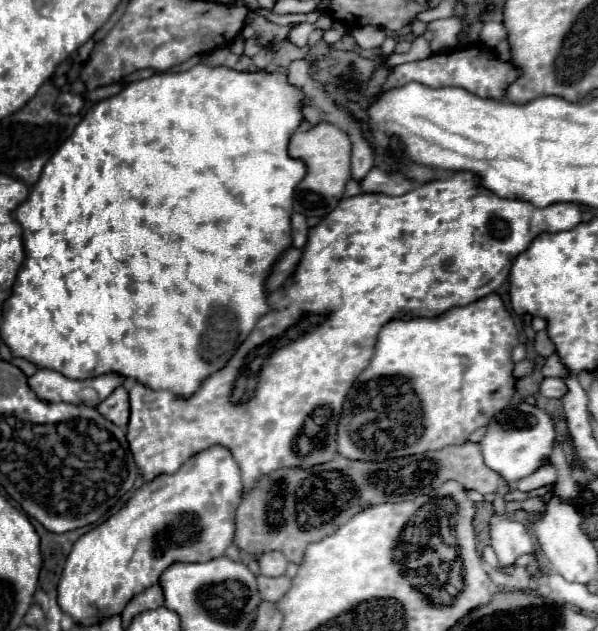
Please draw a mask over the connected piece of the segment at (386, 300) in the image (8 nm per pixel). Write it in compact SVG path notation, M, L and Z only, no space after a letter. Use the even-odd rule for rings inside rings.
M454 173L450 179L446 181L432 181L432 183L424 183L400 197L390 197L390 195L382 195L382 193L360 193L354 199L342 199L316 227L310 229L308 233L308 243L302 251L300 263L296 267L296 271L292 273L292 277L284 283L282 287L282 297L278 299L268 299L270 303L270 311L256 323L256 327L252 329L252 333L248 335L248 339L236 349L236 353L232 355L232 359L216 373L212 373L208 379L204 379L204 383L198 387L196 395L182 399L178 395L172 395L170 391L154 391L142 383L132 383L130 387L130 423L128 423L128 443L130 443L130 451L138 463L138 467L144 473L144 479L150 481L160 473L176 473L178 467L182 463L186 463L192 455L196 455L202 449L208 449L212 445L224 445L232 451L236 463L242 469L242 477L244 477L244 491L248 491L250 487L254 487L254 483L270 473L276 471L280 467L314 467L318 463L326 463L334 457L336 453L336 425L338 425L338 417L340 417L340 409L344 403L344 397L348 393L348 389L352 387L352 383L356 381L356 377L360 375L360 371L364 367L368 367L372 353L374 353L374 345L376 345L376 335L380 331L380 327L384 323L388 323L390 319L396 317L436 317L442 315L444 311L448 311L454 305L468 305L474 303L480 297L486 297L490 293L494 293L510 275L510 267L512 267L512 257L508 253L520 255L522 251L526 251L526 247L532 243L532 239L540 233L558 233L558 231L566 231L572 229L580 223L582 215L580 215L580 207L576 203L554 203L548 205L544 209L536 209L532 203L524 203L518 199L502 199L498 195L494 195L492 191L476 185L476 179L472 173ZM314 449L322 449L326 455L310 455Z

